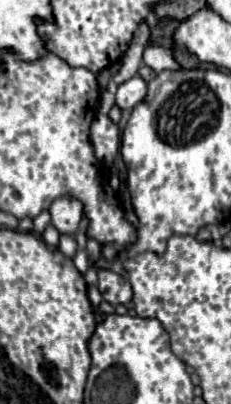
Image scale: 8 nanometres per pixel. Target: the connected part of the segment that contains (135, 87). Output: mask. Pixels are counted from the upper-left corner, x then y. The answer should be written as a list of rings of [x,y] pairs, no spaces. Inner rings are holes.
[[[134,75],[132,79],[118,85],[116,105],[120,109],[134,109],[138,103],[142,103],[142,99],[146,99],[146,91],[148,91],[148,83],[140,75]]]

